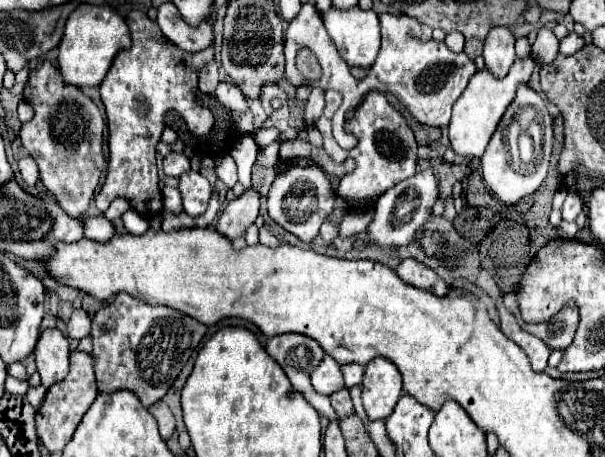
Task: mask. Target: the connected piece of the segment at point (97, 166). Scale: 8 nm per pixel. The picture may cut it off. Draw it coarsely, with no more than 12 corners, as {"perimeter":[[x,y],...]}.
{"perimeter":[[49,60],[19,138],[45,188],[81,218],[101,188],[103,116]]}

